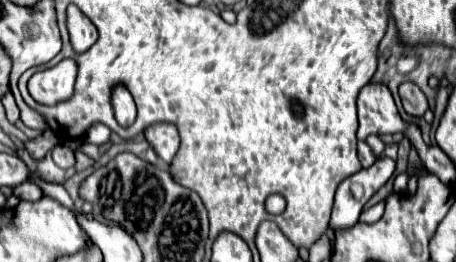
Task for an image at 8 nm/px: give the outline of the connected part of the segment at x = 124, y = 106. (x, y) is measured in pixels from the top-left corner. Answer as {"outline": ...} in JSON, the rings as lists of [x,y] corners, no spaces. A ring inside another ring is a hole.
{"outline":[[[124,86],[114,88],[112,106],[114,106],[114,112],[116,112],[116,120],[120,120],[120,122],[134,122],[136,106],[134,106],[134,100],[132,100],[130,92]]]}

